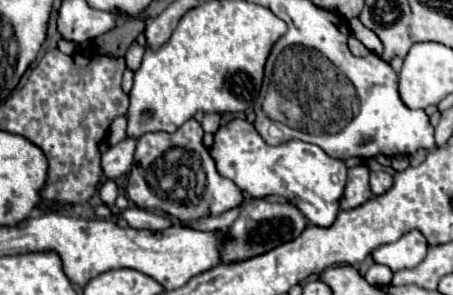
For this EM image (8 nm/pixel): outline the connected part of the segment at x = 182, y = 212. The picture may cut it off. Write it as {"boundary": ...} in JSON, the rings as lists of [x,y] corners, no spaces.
{"boundary":[[[188,120],[172,134],[144,134],[136,144],[134,164],[126,188],[128,198],[138,208],[158,208],[166,212],[182,226],[206,216],[222,216],[224,212],[238,208],[244,202],[244,194],[232,180],[222,178],[216,172],[208,148],[202,146],[202,134],[202,126],[196,120]]]}

